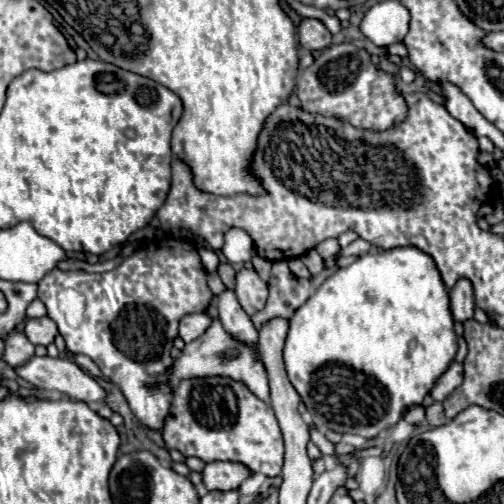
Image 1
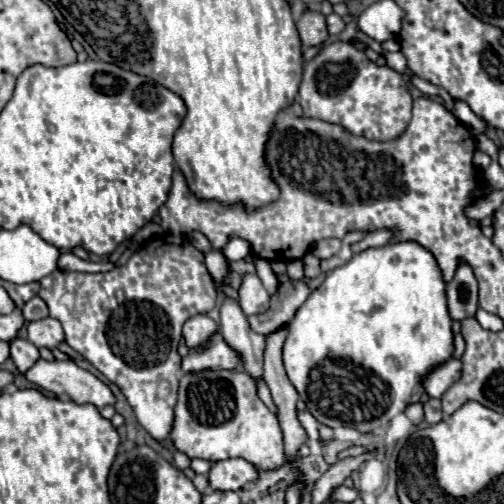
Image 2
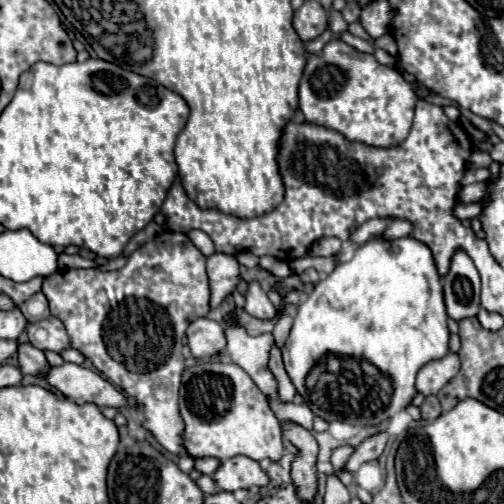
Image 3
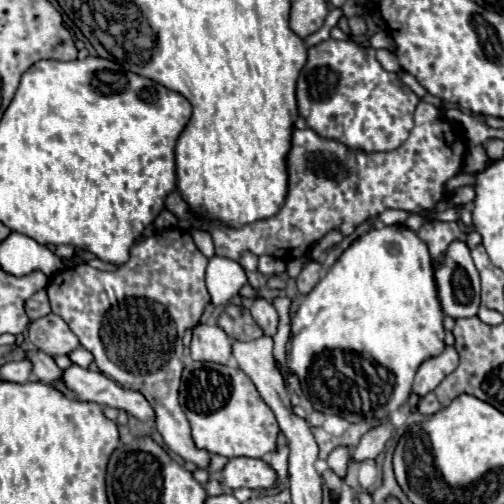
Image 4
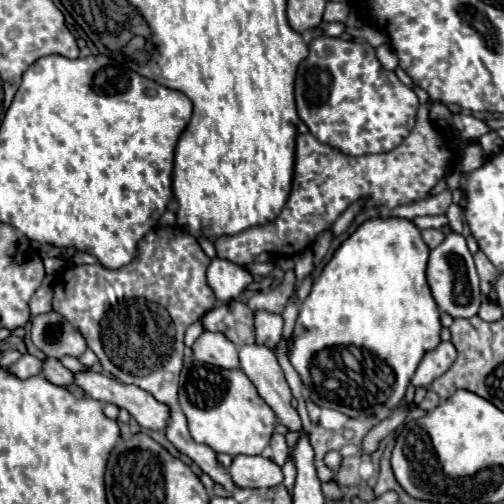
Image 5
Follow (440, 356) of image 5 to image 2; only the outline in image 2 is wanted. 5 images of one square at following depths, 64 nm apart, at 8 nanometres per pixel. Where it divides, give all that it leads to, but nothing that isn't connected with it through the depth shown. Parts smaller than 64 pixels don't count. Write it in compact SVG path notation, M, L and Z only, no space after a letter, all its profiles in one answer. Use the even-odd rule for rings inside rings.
M450 358L448 362L430 372L428 380L424 380L424 388L430 398L440 398L454 382L460 380L460 376L462 376L462 362Z

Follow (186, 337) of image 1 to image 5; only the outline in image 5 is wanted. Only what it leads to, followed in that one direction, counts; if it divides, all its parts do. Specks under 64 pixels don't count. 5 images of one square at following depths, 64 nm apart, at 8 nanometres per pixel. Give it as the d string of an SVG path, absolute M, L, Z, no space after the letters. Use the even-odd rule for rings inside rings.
M204 330L194 342L192 354L200 362L208 362L220 368L238 368L236 344L232 344L222 332Z

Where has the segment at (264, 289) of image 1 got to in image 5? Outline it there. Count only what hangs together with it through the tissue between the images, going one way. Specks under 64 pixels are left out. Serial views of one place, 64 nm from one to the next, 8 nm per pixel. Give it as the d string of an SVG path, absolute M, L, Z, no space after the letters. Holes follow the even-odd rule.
M256 310L256 342L274 348L282 336L282 316L266 310Z

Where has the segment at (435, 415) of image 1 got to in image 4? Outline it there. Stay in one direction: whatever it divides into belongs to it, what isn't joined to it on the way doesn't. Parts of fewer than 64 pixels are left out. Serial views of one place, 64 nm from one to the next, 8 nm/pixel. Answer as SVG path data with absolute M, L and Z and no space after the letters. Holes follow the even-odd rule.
M430 392L428 396L424 396L424 398L420 400L420 404L418 404L418 412L424 414L424 416L432 416L432 414L436 414L440 408L442 408L442 406L440 406L440 402L436 400L436 396L434 396L432 392Z

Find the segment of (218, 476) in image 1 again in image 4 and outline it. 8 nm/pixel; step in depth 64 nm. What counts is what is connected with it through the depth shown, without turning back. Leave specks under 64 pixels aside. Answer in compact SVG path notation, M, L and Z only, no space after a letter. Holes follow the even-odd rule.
M230 458L228 468L220 472L220 484L228 490L234 488L270 488L276 474L258 458Z

